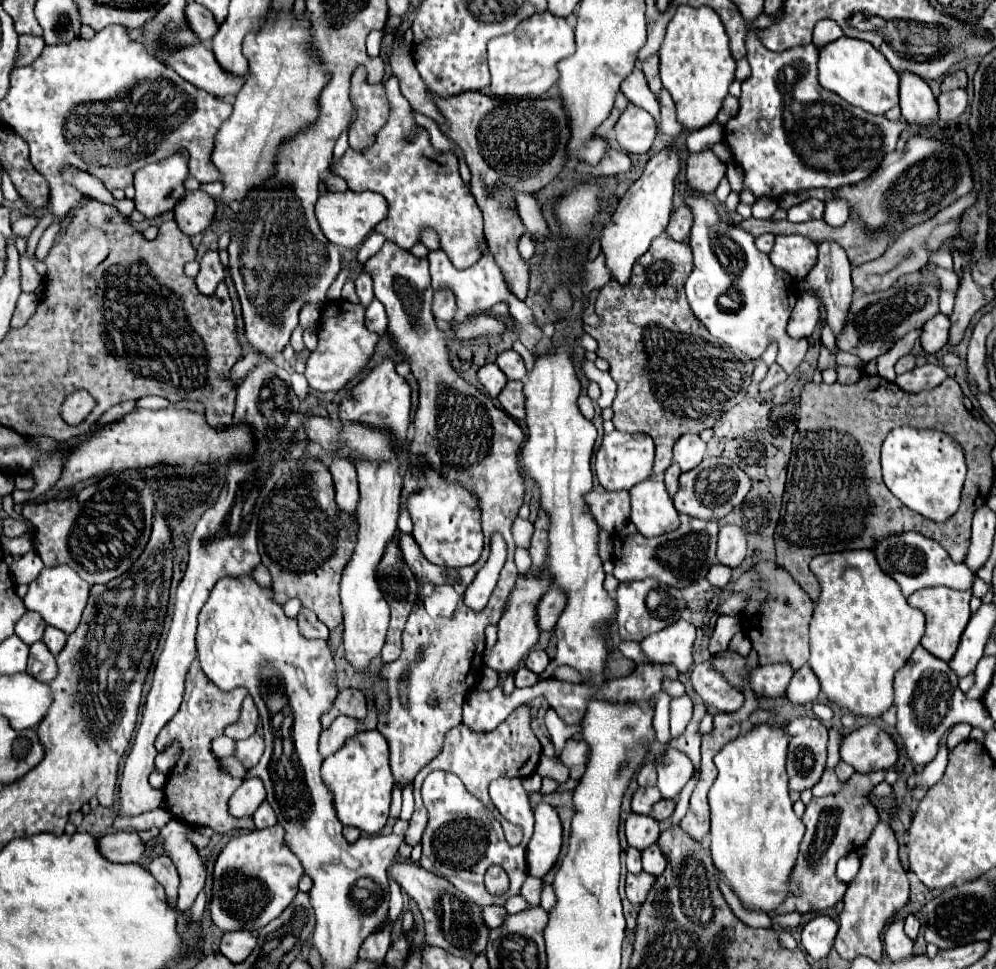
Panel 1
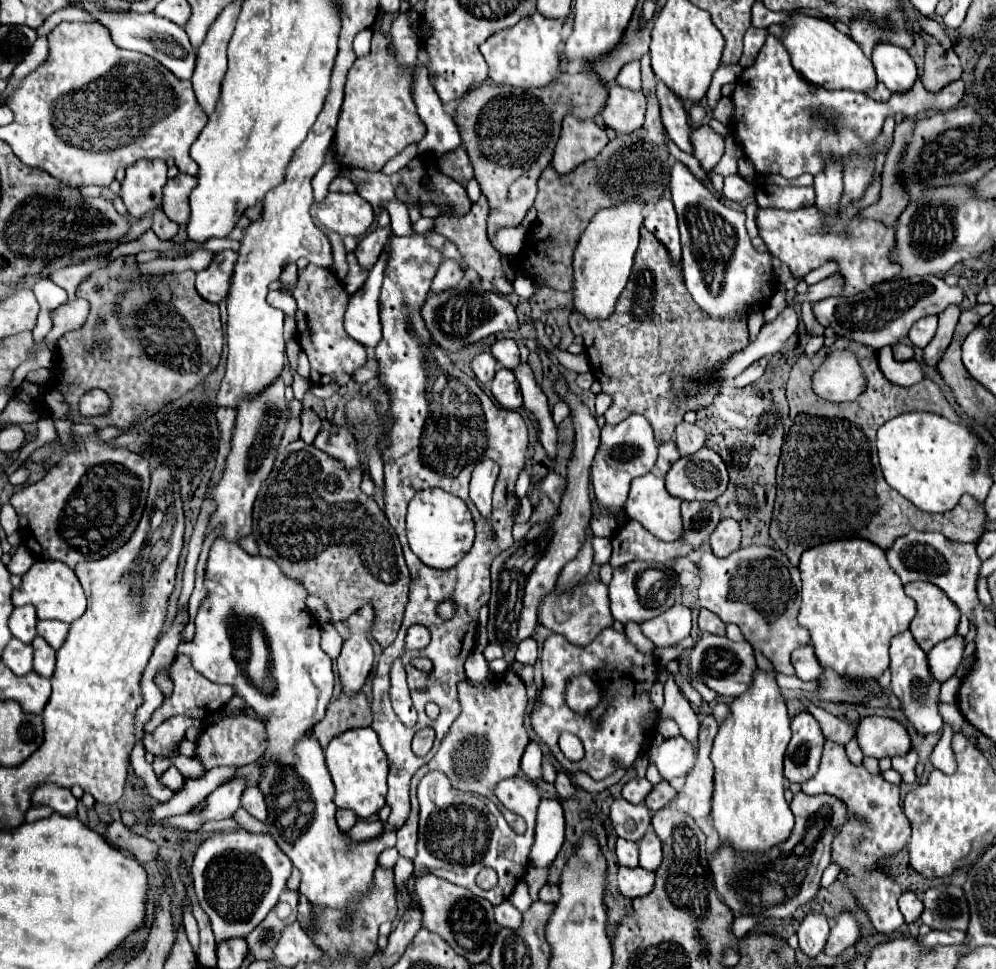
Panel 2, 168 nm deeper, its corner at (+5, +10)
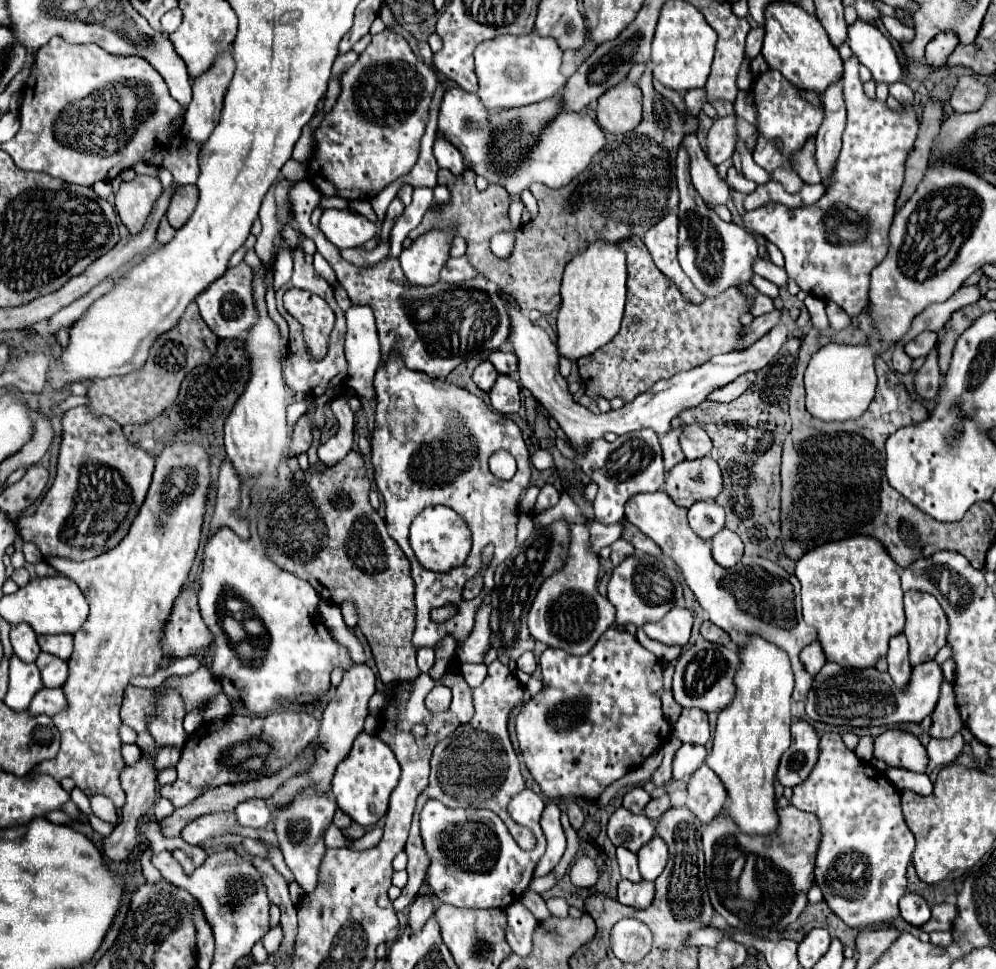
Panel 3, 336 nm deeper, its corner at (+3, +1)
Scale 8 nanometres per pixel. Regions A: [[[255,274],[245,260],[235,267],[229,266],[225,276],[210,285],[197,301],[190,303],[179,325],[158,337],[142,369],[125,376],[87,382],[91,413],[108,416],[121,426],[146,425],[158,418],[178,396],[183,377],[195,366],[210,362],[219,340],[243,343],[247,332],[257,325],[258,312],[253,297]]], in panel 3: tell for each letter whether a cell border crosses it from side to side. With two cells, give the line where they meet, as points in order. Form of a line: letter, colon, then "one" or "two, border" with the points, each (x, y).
A: two, border (196, 302), (198, 316), (219, 339)

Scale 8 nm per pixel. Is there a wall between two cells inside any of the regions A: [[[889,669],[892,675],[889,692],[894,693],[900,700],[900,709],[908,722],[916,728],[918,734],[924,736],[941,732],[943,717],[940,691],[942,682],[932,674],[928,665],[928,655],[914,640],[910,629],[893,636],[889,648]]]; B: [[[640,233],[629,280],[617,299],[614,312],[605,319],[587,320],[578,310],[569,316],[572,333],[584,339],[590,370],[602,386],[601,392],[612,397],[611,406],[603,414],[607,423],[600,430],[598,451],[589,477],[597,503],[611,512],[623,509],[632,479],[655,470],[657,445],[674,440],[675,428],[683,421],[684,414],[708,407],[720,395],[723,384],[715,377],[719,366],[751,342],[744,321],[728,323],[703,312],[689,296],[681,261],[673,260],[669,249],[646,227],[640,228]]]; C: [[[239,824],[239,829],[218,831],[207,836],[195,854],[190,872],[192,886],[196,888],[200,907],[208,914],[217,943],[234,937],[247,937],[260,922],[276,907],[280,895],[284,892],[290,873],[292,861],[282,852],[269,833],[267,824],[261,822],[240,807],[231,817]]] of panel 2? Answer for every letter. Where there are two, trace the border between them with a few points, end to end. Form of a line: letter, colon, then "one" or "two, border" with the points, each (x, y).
A: one
B: two, border (607, 423), (618, 422), (630, 414), (640, 414), (651, 426), (653, 438), (657, 444)
C: two, border (239, 829), (242, 828), (253, 832), (265, 831), (268, 833)

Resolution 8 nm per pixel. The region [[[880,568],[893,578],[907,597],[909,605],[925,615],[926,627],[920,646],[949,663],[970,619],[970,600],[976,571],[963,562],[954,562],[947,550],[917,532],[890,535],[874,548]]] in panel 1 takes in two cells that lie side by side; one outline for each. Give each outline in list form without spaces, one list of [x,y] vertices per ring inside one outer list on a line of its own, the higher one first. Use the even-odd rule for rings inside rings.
[[[917,532],[894,534],[882,539],[874,548],[874,554],[880,568],[897,582],[906,597],[927,587],[966,591],[972,589],[976,578],[976,571],[973,571],[965,561],[954,562],[945,548]]]
[[[927,587],[907,597],[909,605],[921,610],[921,613],[925,615],[926,627],[920,646],[944,662],[949,663],[949,659],[956,654],[961,636],[969,623],[971,615],[969,601],[972,598],[972,592],[972,589],[957,591],[946,587]]]

